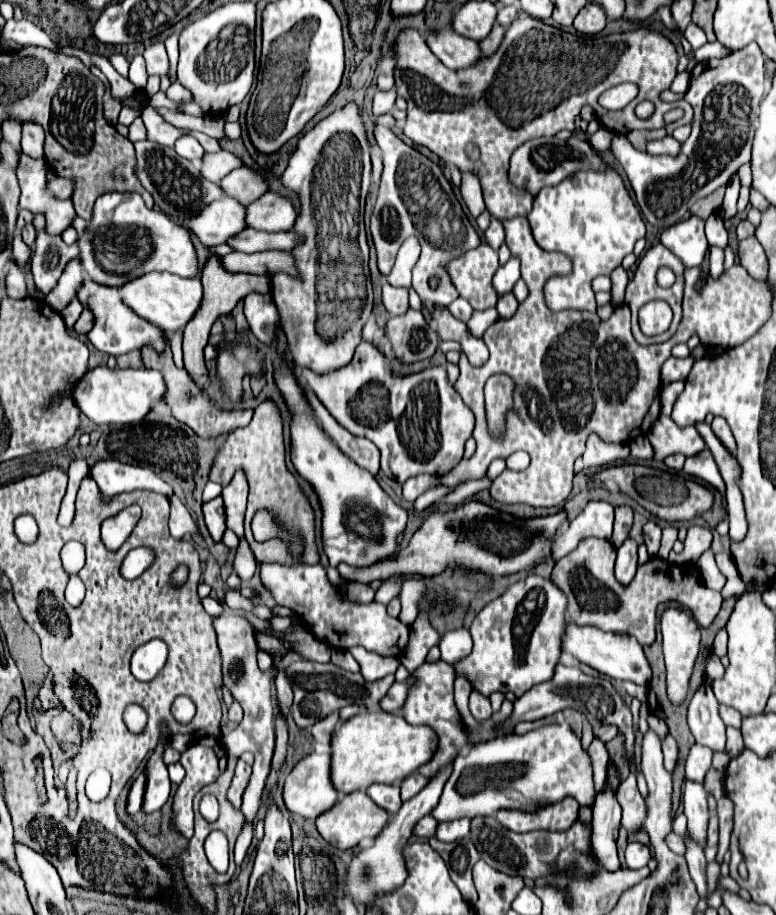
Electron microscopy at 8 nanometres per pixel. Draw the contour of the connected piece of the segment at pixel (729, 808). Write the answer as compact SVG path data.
M724 795L717 802L717 815L719 818L719 844L715 861L720 864L723 862L724 855L730 845L730 836L733 828L733 813L734 805L732 801Z

